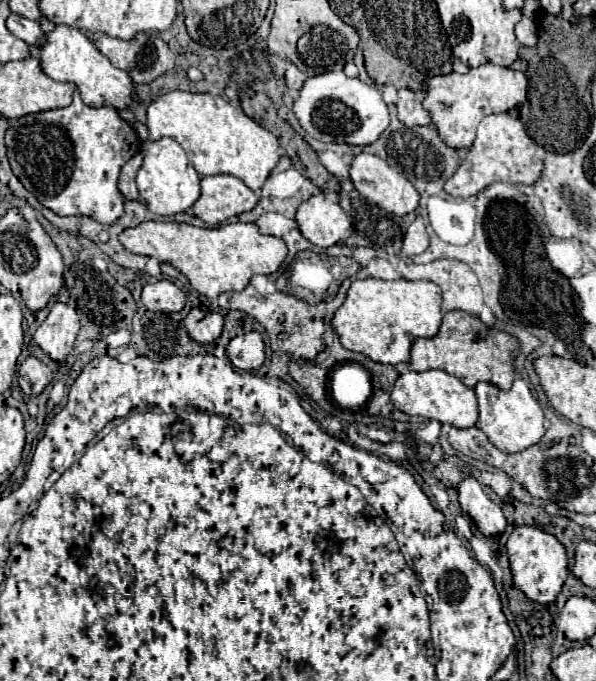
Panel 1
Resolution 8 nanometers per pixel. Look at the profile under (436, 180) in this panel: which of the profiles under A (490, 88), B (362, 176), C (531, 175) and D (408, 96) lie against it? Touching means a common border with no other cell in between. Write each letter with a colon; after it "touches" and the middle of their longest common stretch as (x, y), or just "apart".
A: touches (443, 139)
B: touches (391, 166)
C: touches (449, 178)
D: touches (406, 124)

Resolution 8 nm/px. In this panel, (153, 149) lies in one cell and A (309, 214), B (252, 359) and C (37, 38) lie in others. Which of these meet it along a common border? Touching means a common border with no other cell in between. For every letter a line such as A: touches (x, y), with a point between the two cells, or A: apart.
A: apart
B: apart
C: apart

